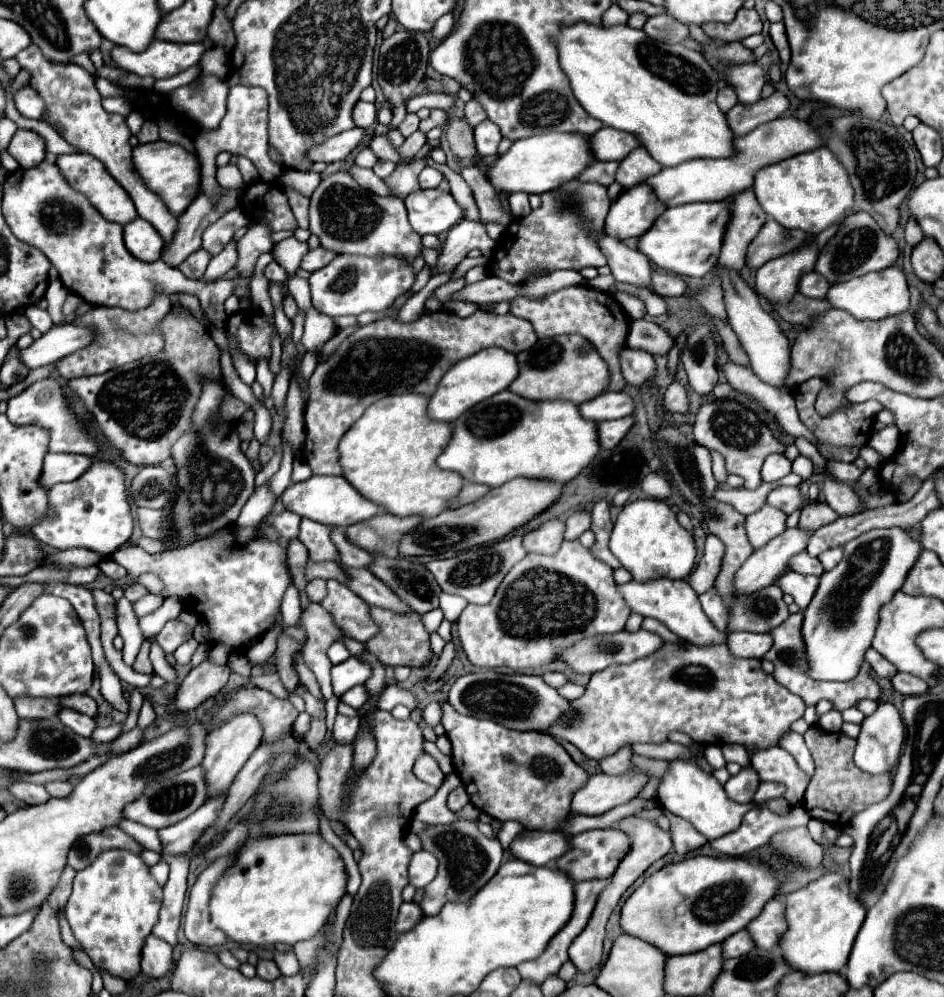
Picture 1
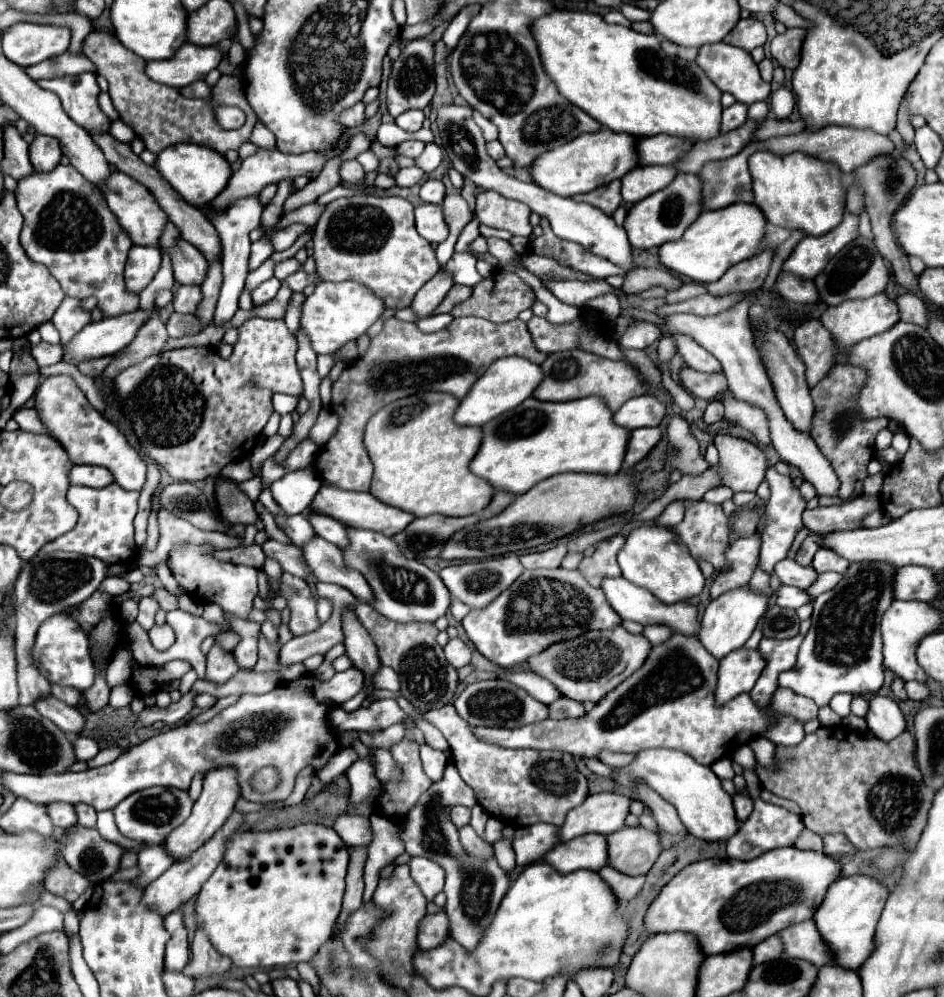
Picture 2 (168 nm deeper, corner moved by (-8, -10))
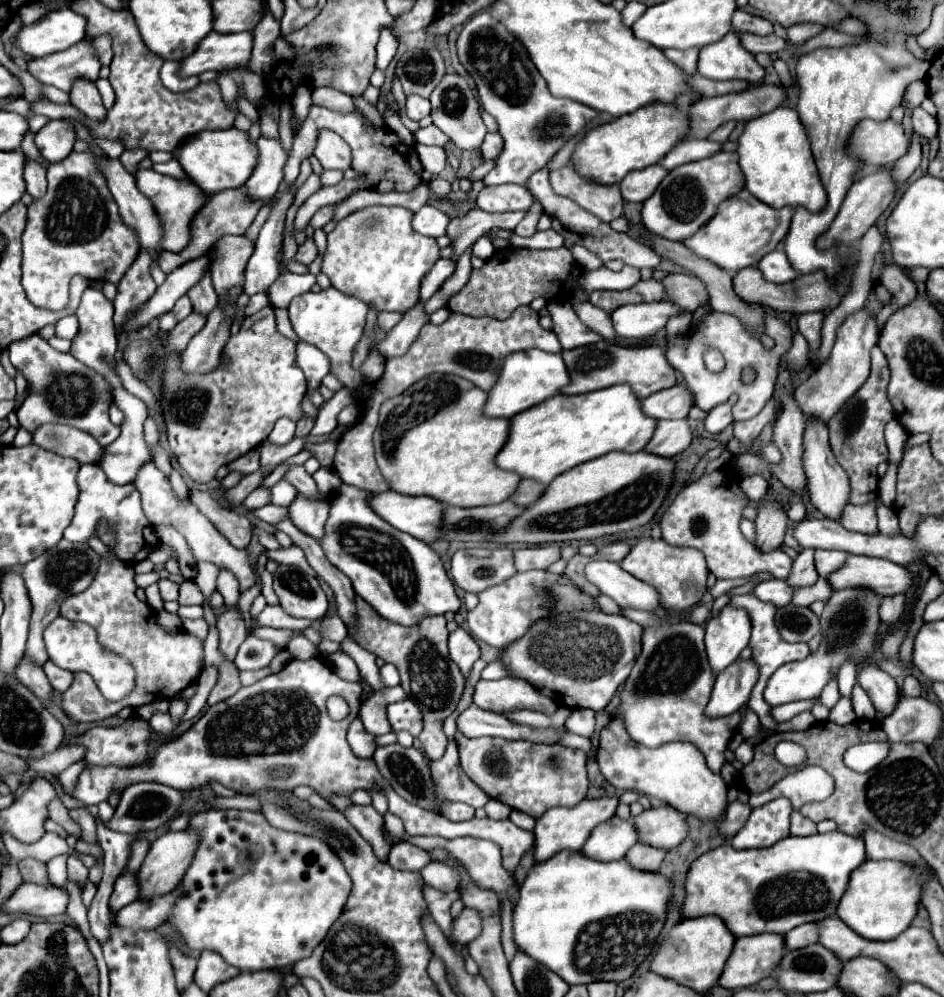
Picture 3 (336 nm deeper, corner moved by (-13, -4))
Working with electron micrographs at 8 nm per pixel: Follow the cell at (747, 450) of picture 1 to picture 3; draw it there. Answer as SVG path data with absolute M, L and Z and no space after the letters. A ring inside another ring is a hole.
M754 474L754 476L746 476L742 478L742 490L746 492L746 496L752 500L752 502L758 502L766 492L768 492L768 480L760 474Z

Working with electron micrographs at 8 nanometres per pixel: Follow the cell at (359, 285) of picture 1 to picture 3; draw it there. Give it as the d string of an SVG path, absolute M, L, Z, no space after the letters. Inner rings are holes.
M328 288L322 292L306 292L304 296L296 296L296 300L290 302L288 314L290 314L290 322L296 334L300 336L300 340L316 346L320 352L328 356L332 364L330 374L334 374L346 388L356 390L362 384L362 374L354 372L350 362L352 362L354 346L362 338L368 304L354 296L346 296L336 288Z

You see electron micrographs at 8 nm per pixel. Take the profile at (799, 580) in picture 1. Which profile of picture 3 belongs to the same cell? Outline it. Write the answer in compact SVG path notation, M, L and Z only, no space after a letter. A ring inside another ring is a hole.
M772 578L772 580L768 580L768 582L756 584L756 586L752 588L752 594L754 594L758 600L762 600L762 602L770 602L770 604L774 604L774 606L780 608L780 606L790 604L792 594L794 594L794 588L790 588L786 580L776 580L776 578Z

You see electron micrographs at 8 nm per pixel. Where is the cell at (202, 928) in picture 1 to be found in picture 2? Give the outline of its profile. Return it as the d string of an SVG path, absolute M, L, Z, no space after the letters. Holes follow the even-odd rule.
M199 928L195 932L193 944L191 944L191 964L185 966L185 974L191 978L201 978L201 976L211 976L211 974L223 974L229 970L231 960L223 954L219 954L213 944L209 942L207 934L203 934L203 930Z

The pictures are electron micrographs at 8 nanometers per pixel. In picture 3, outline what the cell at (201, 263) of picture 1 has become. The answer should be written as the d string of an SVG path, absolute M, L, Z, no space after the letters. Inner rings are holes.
M182 296L182 298L176 302L176 306L172 308L172 314L174 314L174 318L176 318L178 322L184 320L190 312L192 312L192 302L190 302L188 296Z

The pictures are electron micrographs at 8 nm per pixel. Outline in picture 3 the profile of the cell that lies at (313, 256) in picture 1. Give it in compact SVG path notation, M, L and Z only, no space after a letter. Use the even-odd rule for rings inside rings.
M282 274L270 288L268 288L268 300L272 308L288 308L290 300L296 296L302 296L304 292L310 292L310 288L316 284L316 278L312 274L300 276L300 274Z

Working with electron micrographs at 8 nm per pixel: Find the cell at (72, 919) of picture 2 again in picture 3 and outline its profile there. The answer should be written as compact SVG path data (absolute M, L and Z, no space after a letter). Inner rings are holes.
M68 856L68 878L80 882L82 886L84 886L84 880L88 878L88 868L76 856Z

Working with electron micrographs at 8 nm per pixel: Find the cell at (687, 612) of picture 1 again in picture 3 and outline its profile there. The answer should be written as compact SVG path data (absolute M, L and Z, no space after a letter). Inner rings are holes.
M588 562L584 574L588 582L592 582L602 594L616 600L620 608L638 608L646 612L660 608L658 592L650 584L644 584L632 574L624 572L618 562Z

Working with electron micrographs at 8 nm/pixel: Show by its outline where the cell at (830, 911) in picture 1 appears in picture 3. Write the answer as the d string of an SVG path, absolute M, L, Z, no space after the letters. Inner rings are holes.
M866 860L850 874L848 892L842 896L836 914L856 934L868 940L894 940L912 924L922 886L924 876L916 876L908 864L896 864L896 860Z

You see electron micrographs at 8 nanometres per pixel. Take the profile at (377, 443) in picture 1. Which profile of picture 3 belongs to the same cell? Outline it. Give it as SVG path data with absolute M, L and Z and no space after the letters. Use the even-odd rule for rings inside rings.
M432 374L412 384L400 396L386 400L380 408L380 422L374 432L376 462L390 488L408 496L432 496L448 506L472 508L478 504L500 504L516 492L522 476L504 472L496 466L494 458L508 440L510 420L484 416L488 394L476 388L470 380L456 374Z

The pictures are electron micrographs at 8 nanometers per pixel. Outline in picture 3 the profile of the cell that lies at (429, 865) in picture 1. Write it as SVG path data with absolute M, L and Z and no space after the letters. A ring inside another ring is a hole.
M400 842L394 844L390 848L388 854L388 864L396 870L410 870L410 872L418 872L422 870L426 864L430 862L430 854L414 844L408 842Z

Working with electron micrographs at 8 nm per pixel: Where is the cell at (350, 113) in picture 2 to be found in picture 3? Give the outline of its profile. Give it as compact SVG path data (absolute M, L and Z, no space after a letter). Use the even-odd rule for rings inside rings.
M314 88L312 104L326 106L330 110L340 110L340 112L356 110L356 106L354 106L354 102L352 102L352 98L348 94L332 90L332 88Z

